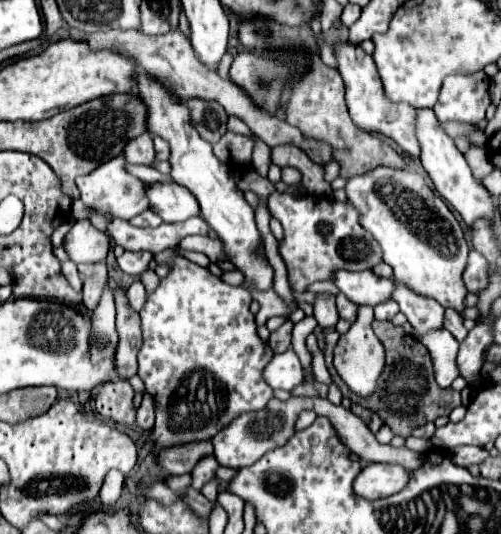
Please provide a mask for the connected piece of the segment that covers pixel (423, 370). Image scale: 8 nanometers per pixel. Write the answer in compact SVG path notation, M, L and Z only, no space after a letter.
M373 321L373 331L385 347L387 365L381 375L377 393L369 399L357 399L357 395L353 395L351 403L379 413L383 423L401 437L409 437L411 431L427 423L427 419L449 415L457 405L461 405L461 395L457 391L441 389L435 383L431 355L425 345L421 345L413 335L405 333L403 327L395 327L391 321Z

